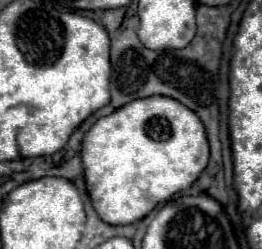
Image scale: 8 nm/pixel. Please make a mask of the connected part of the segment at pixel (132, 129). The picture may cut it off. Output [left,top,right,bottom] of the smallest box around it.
[81,95,209,225]

